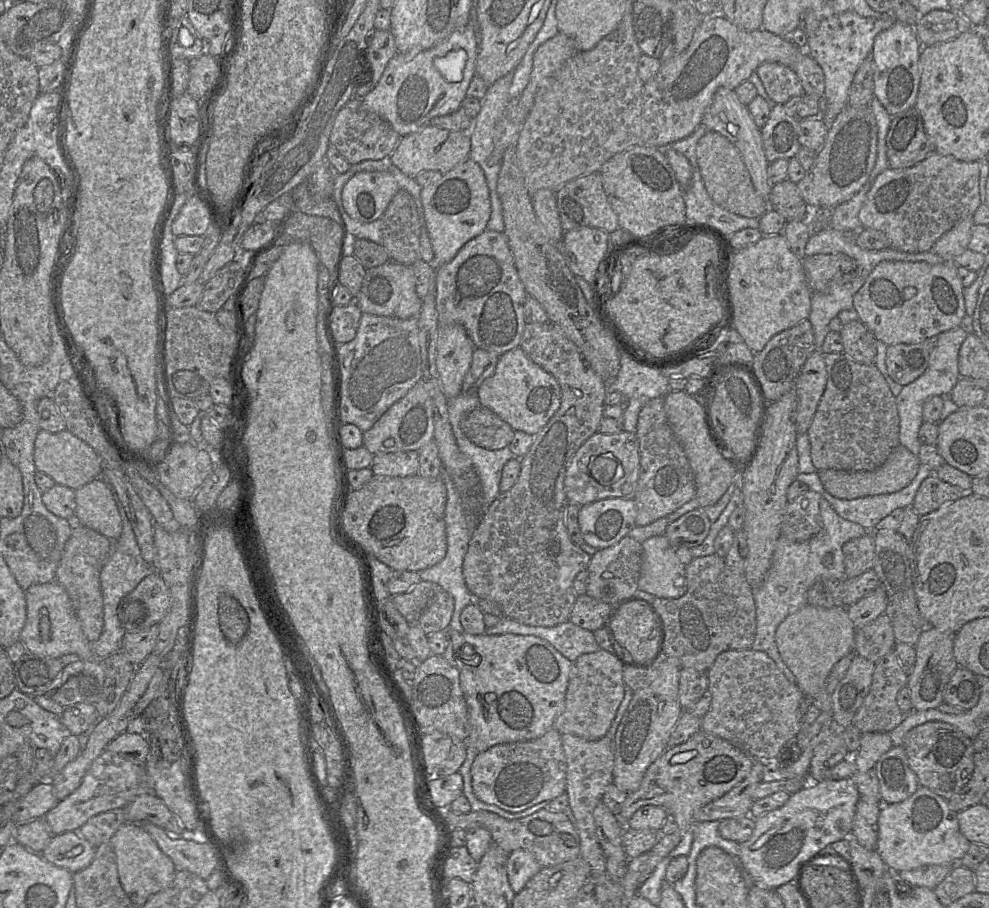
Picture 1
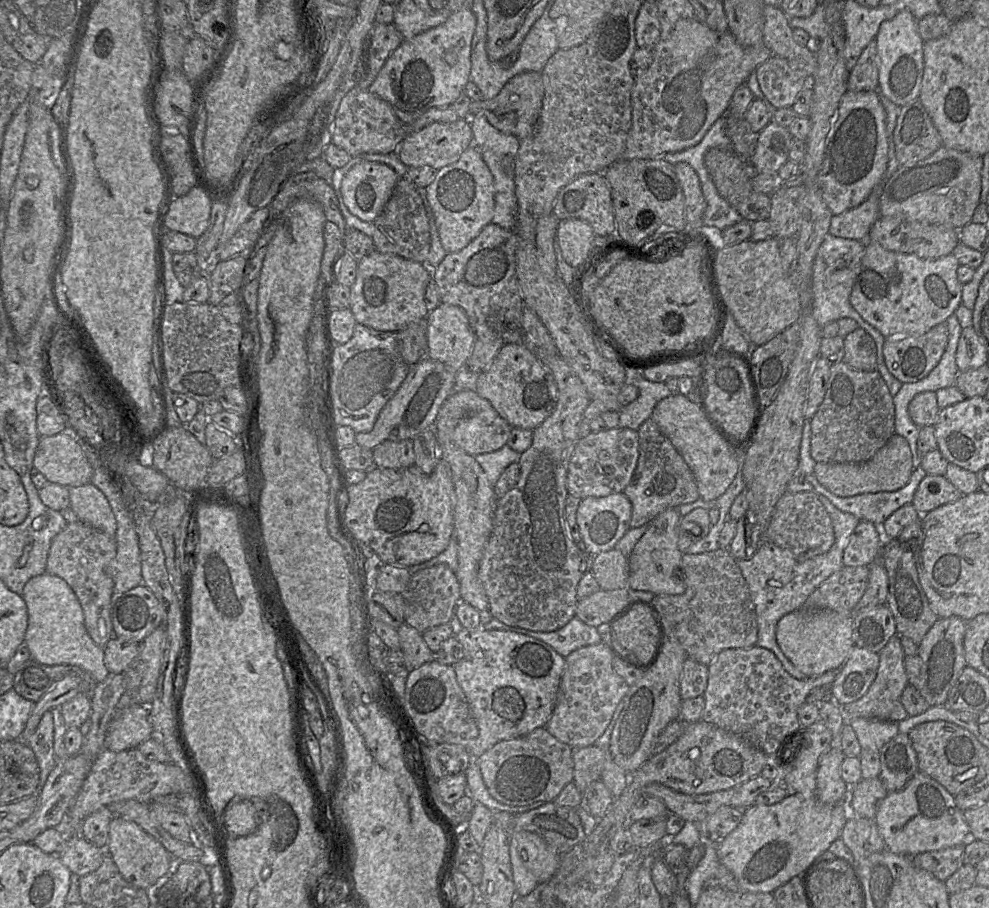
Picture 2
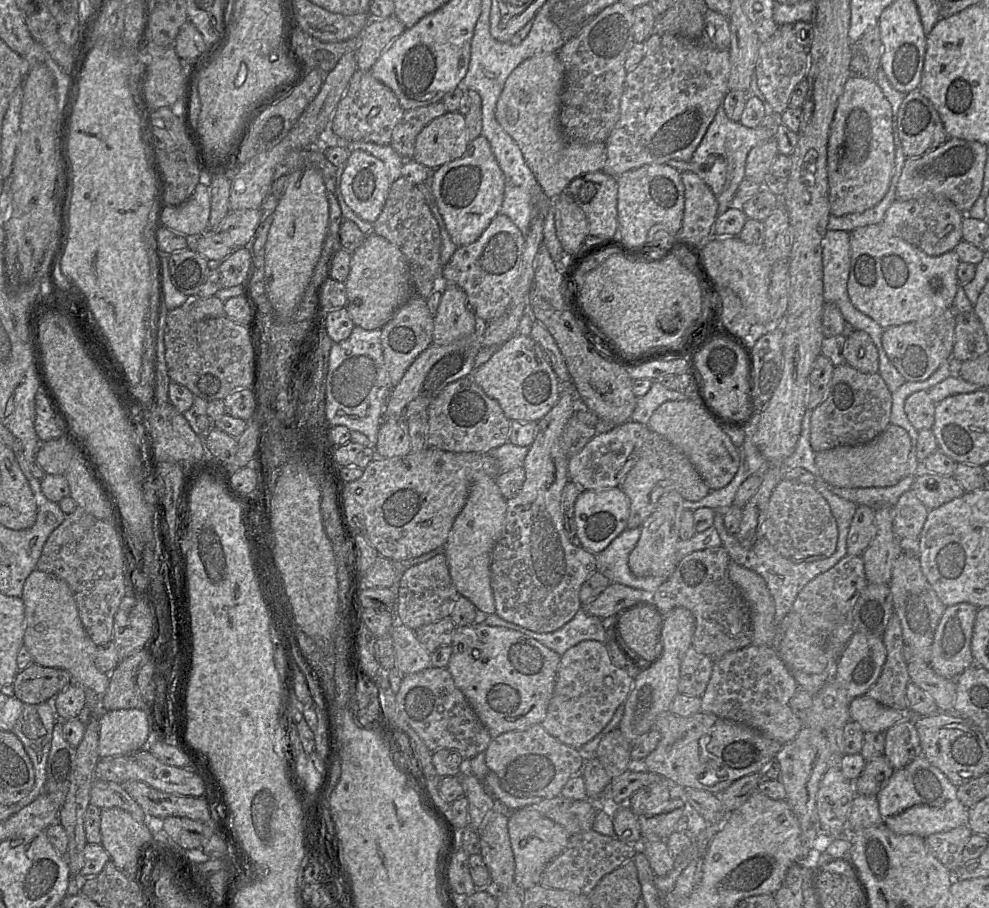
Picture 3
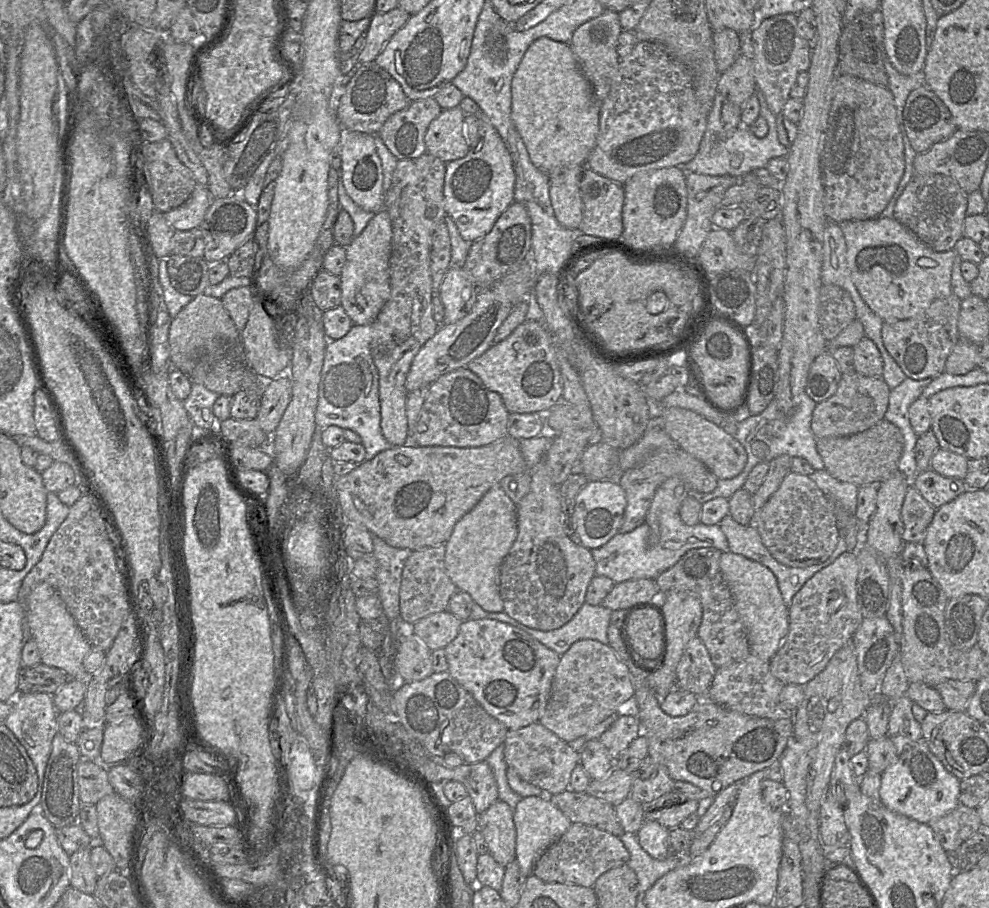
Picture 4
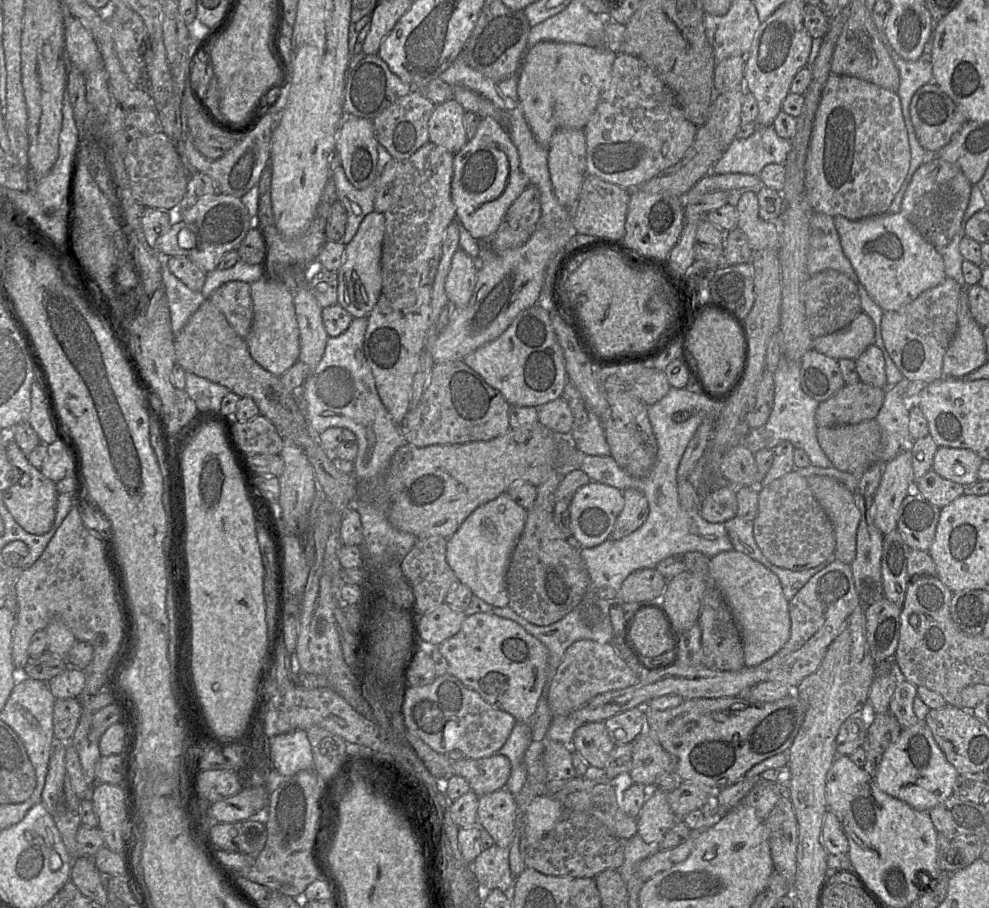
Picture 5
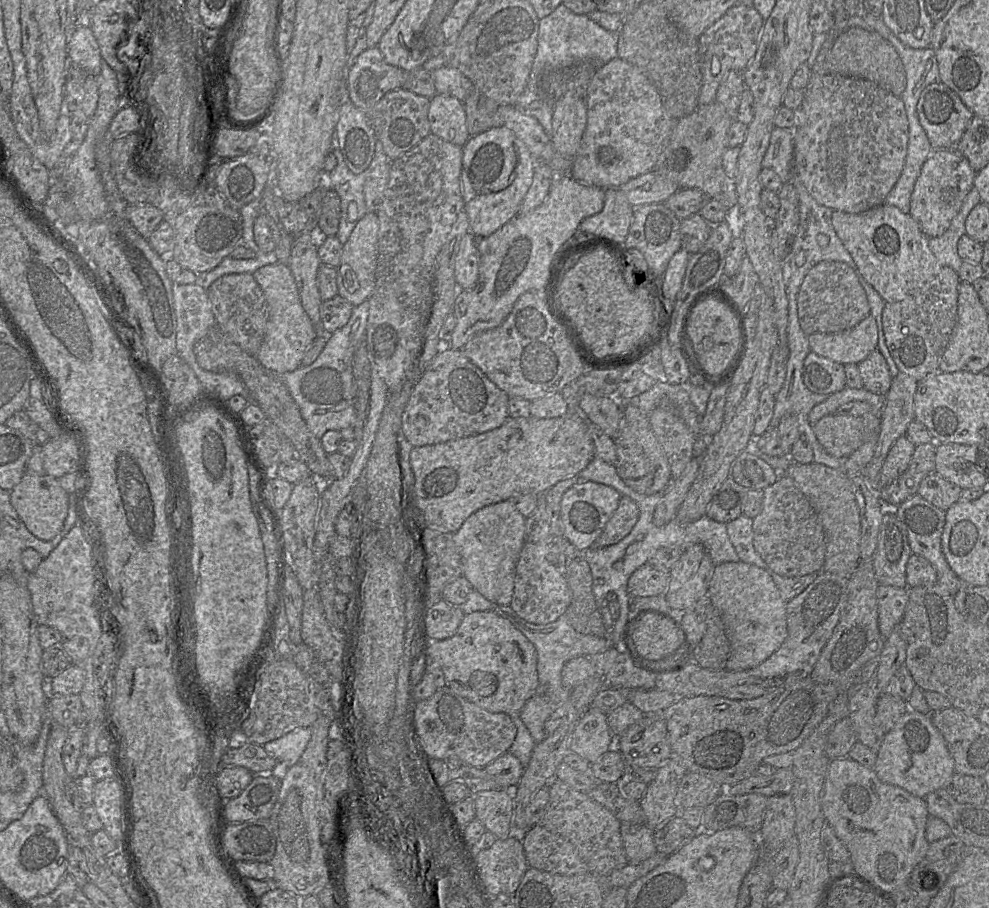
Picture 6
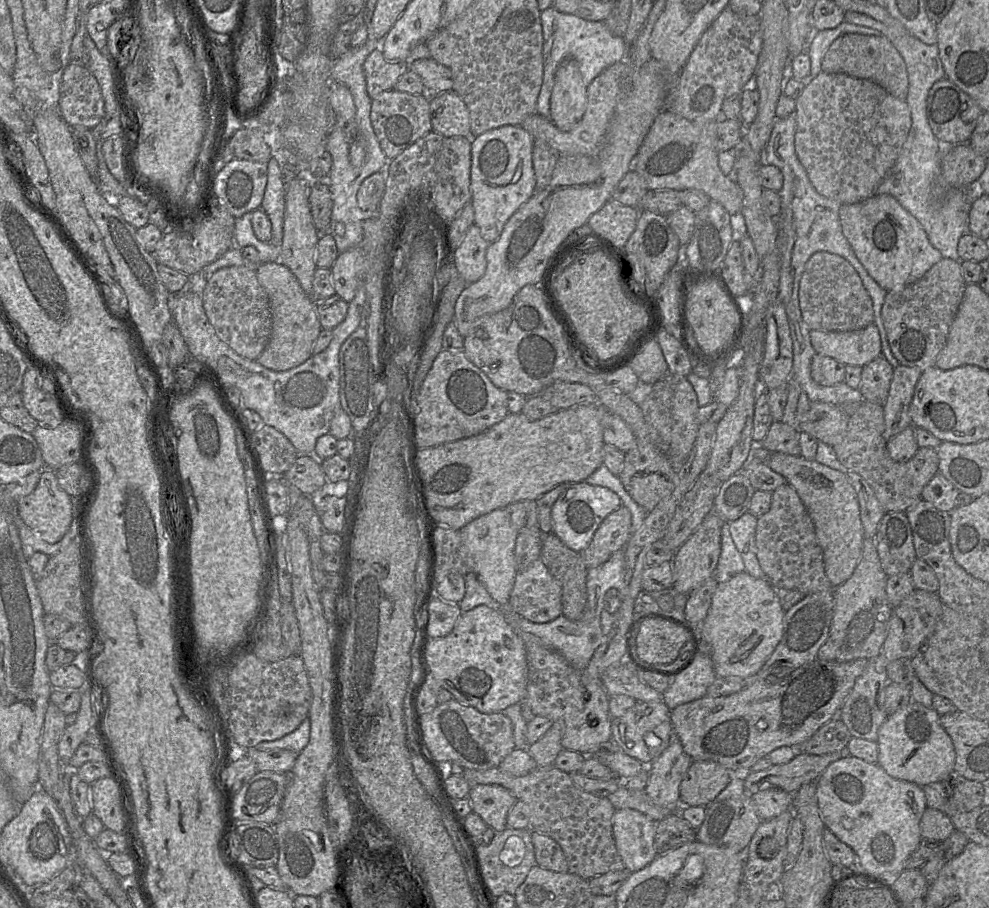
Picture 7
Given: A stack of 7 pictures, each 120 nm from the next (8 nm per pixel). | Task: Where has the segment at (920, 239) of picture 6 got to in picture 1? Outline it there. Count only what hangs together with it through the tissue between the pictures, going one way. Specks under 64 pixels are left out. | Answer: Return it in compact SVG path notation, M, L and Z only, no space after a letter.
M953 259L940 264L926 262L880 262L853 297L860 320L887 346L918 343L958 327L966 315L964 286Z

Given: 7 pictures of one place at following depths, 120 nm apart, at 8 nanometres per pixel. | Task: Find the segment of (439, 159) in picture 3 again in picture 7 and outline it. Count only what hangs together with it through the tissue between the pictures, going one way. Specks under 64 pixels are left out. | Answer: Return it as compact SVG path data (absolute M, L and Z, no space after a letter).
M454 91L429 99L432 130L445 137L470 137L470 114L462 98Z

